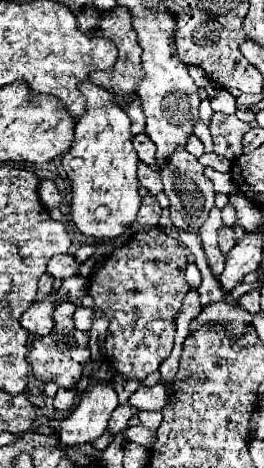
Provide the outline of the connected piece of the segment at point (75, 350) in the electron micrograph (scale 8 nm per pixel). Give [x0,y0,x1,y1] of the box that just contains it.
[30,302,90,388]

